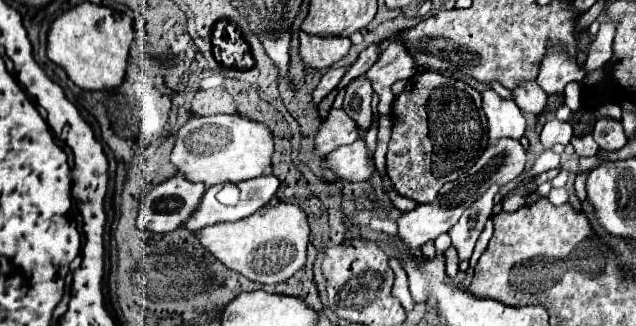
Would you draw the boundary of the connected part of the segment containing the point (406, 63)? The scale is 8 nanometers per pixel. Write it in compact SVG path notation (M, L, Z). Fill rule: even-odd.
M391 39L379 53L377 63L365 73L365 77L373 81L373 89L379 95L381 115L391 113L391 105L395 101L391 85L401 79L411 79L415 73L417 63L413 63L413 57L409 55L409 51L405 51L401 39Z

